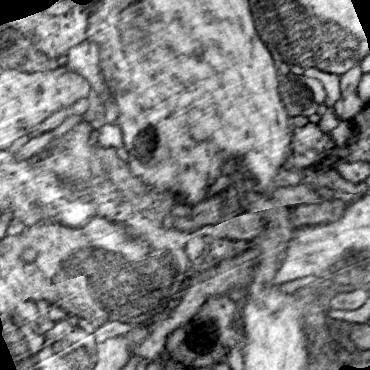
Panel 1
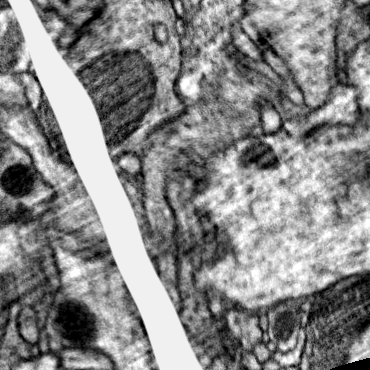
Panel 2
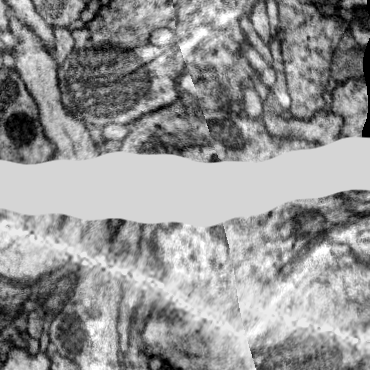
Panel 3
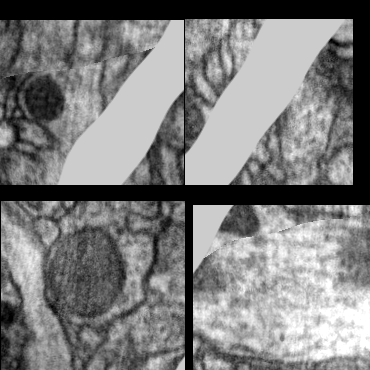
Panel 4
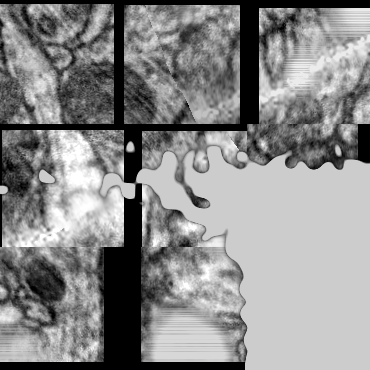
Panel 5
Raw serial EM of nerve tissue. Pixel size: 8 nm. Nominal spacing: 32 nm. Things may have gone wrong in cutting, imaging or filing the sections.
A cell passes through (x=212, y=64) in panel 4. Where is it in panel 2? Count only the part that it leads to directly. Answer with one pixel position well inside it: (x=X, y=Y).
(x=244, y=44)

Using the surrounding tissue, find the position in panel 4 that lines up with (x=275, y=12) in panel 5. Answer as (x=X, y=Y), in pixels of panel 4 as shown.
(x=212, y=31)

